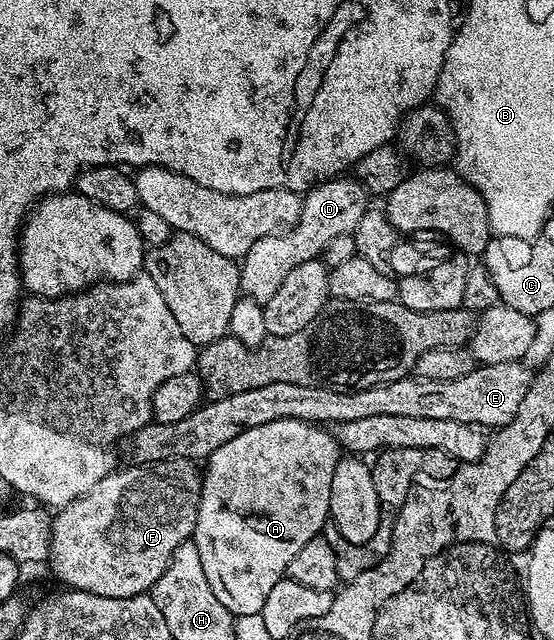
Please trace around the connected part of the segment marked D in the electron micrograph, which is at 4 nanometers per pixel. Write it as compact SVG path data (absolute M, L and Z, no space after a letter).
M341 175L335 179L322 181L313 189L303 194L300 202L300 214L294 225L283 231L277 231L258 239L254 247L242 258L240 265L241 294L253 297L261 303L269 301L282 287L282 279L307 261L317 260L323 254L330 239L338 239L338 235L352 233L358 227L358 219L370 208L370 194L359 180Z

